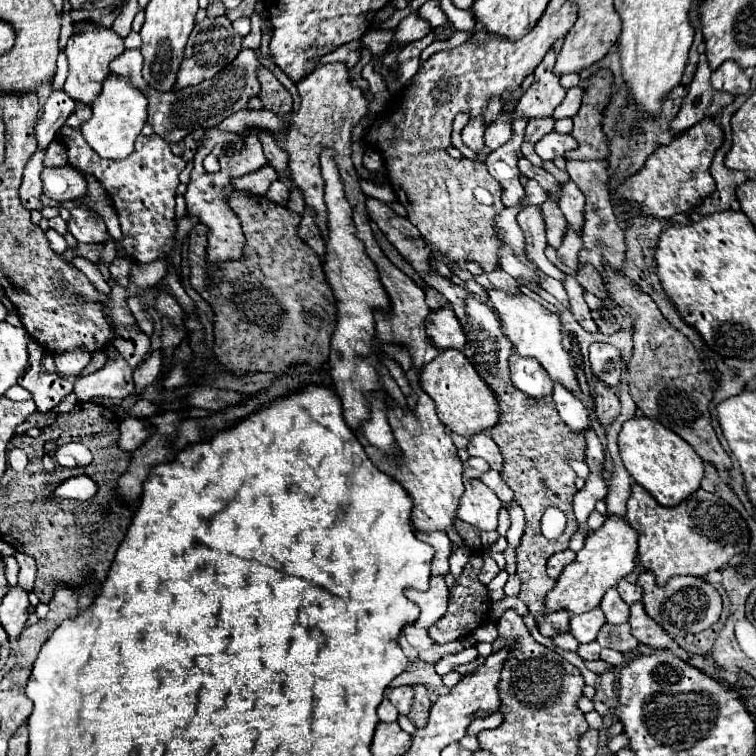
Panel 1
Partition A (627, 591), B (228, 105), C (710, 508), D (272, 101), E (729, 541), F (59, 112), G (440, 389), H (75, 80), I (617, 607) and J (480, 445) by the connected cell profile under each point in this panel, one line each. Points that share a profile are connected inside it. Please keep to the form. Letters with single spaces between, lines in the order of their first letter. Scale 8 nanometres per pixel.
A
B
C E
D
F
G
H
I
J

